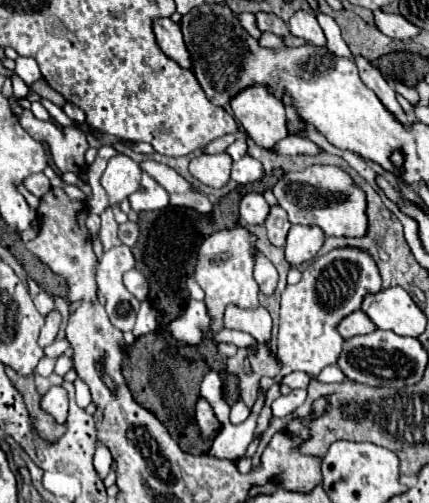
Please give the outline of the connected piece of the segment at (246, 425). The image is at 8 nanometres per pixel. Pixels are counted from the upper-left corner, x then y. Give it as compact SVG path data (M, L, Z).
M258 395L250 417L240 425L222 427L222 431L214 439L214 445L208 451L208 455L218 457L218 459L232 459L232 461L244 457L248 445L252 443L254 429L256 429L256 419L258 419L262 407L264 407L264 395Z

